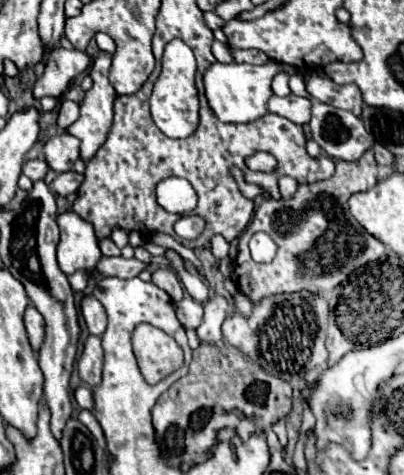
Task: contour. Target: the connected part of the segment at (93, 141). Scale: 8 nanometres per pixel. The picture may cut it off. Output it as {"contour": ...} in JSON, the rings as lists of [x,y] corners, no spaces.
{"contour":[[[102,53],[102,55],[98,55],[98,57],[94,59],[94,63],[92,63],[92,67],[90,67],[90,77],[92,77],[94,85],[92,85],[90,91],[86,91],[86,97],[84,97],[84,101],[82,101],[82,105],[80,105],[80,117],[78,117],[78,121],[72,123],[72,125],[66,129],[70,135],[74,135],[74,137],[78,137],[78,139],[82,141],[82,143],[80,143],[80,157],[82,157],[84,161],[88,161],[88,159],[102,147],[104,139],[108,137],[110,125],[112,125],[112,115],[114,115],[112,103],[114,103],[114,99],[116,99],[116,91],[114,91],[112,83],[108,81],[110,63],[112,63],[112,59],[110,59],[110,55],[106,55],[106,53]]]}

